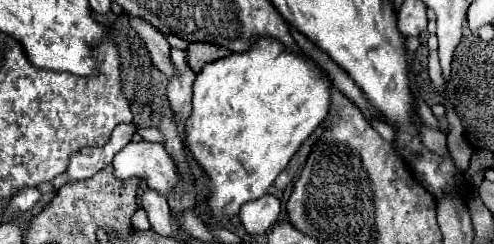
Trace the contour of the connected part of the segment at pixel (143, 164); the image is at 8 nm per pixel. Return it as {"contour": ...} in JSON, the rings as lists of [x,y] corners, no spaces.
{"contour":[[[128,143],[112,161],[116,179],[138,177],[146,181],[150,189],[168,195],[178,185],[178,171],[174,171],[174,161],[164,151],[160,143]]]}

